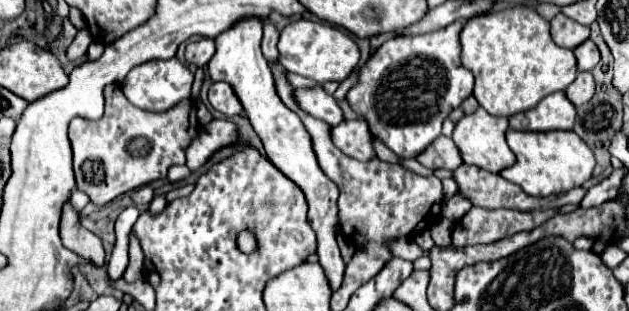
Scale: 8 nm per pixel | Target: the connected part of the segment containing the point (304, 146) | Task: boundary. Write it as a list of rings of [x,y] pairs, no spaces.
[[[242,19],[238,27],[232,27],[226,33],[220,33],[214,43],[216,43],[216,53],[210,59],[210,79],[212,81],[226,81],[234,87],[254,131],[264,143],[266,157],[272,159],[272,163],[298,187],[304,191],[306,201],[308,201],[308,221],[312,229],[316,231],[318,237],[318,257],[320,265],[330,281],[332,291],[336,291],[342,283],[344,275],[344,261],[340,257],[340,249],[336,243],[336,231],[340,227],[340,217],[338,217],[338,185],[334,185],[326,173],[320,169],[312,139],[302,123],[302,119],[288,109],[282,99],[276,93],[276,83],[274,75],[262,55],[260,49],[262,41],[262,21],[258,19]]]

